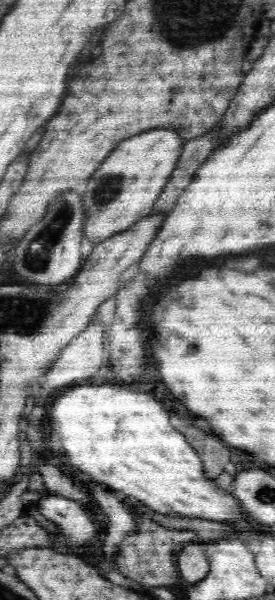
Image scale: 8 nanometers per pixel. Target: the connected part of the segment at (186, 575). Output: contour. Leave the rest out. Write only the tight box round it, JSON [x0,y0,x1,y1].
[177,543,210,583]

